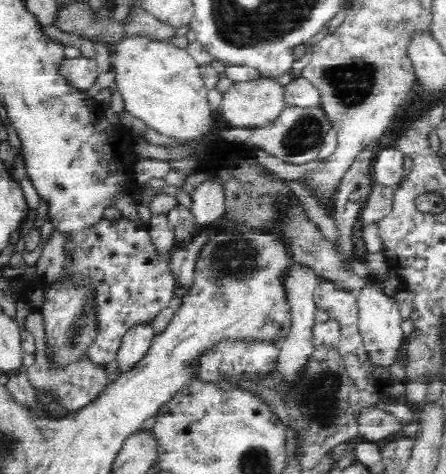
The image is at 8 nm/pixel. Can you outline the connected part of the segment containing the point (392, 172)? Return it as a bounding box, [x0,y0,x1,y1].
[371,145,403,187]

